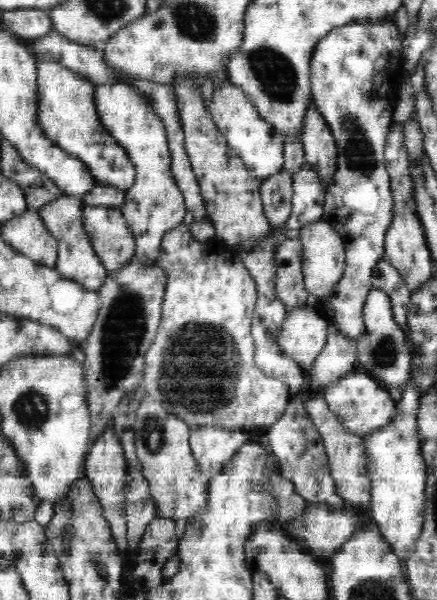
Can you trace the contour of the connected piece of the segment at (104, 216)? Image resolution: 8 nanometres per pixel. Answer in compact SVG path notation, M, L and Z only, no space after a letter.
M86 205L83 228L108 273L119 272L135 257L135 236L120 209Z

